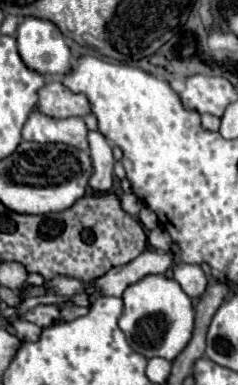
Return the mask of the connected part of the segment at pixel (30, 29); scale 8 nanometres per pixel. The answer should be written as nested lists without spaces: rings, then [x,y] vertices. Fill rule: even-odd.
[[[24,18],[16,30],[18,54],[24,64],[38,74],[70,74],[72,72],[72,54],[64,42],[62,32],[42,18]],[[48,56],[48,60],[44,60]]]

